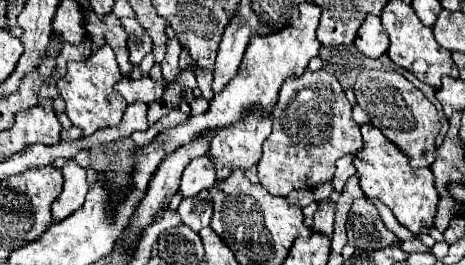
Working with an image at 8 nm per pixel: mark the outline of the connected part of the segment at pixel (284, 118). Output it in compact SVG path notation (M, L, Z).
M325 69L321 71L305 71L299 77L289 77L281 91L273 109L273 133L263 143L263 155L259 159L259 181L273 195L287 195L295 189L315 189L317 185L329 181L335 173L335 161L347 153L359 153L363 147L359 125L351 117L351 103L345 97L339 81L329 75Z

